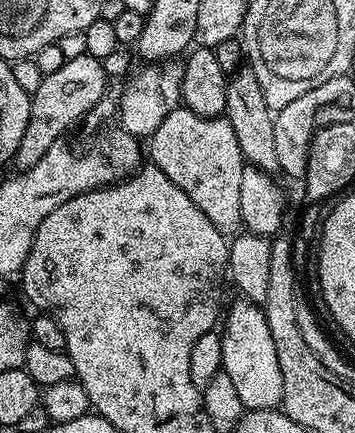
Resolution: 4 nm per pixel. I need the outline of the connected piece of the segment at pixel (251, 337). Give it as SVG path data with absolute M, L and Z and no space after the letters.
M239 301L227 308L222 319L222 361L226 377L234 384L242 405L250 411L271 411L281 406L284 398L282 369L278 365L278 353L270 337L270 325L266 325L263 310L257 304Z

